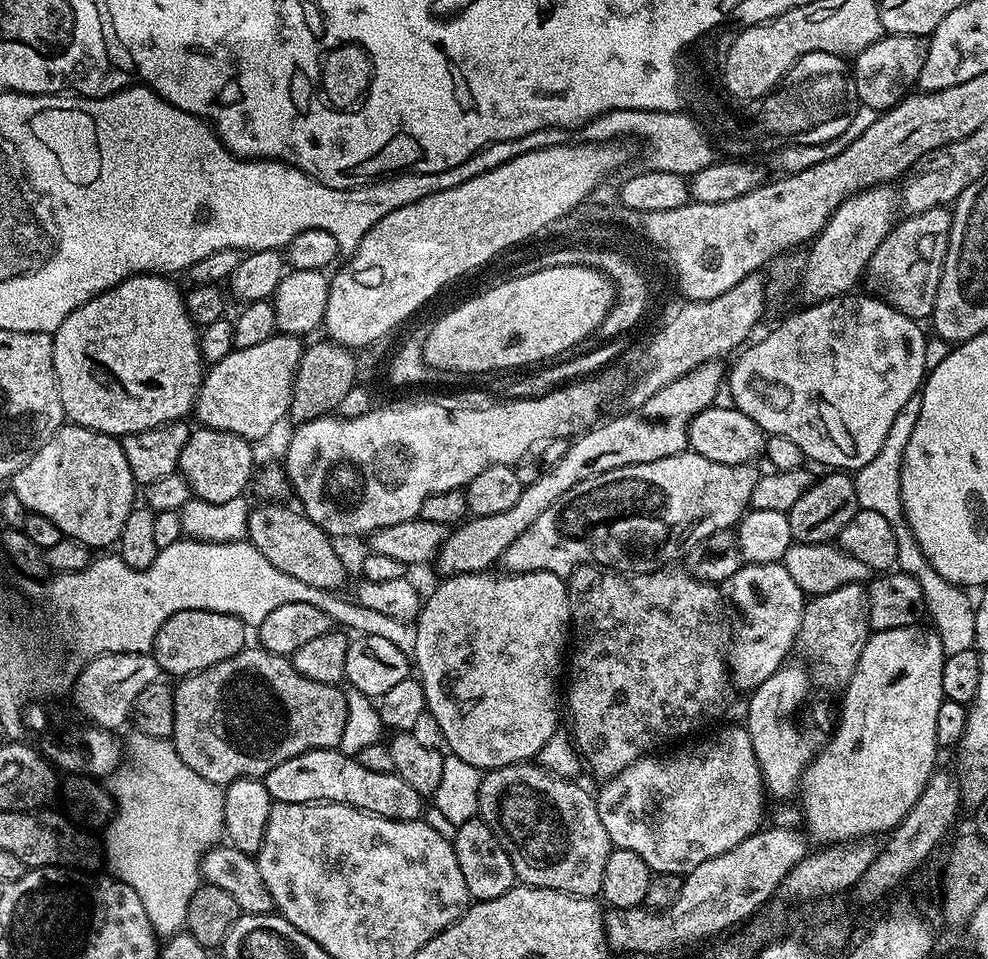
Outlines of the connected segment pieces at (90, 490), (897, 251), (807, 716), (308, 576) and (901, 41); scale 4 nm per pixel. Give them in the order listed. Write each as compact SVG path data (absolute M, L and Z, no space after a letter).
M71 422L65 423L36 451L34 458L22 466L22 470L14 473L10 490L22 498L25 510L42 514L42 518L50 518L67 539L82 542L93 550L111 549L108 547L119 541L122 526L126 526L126 518L130 518L130 510L138 504L138 485L130 470L130 462L126 462L120 440Z
M947 207L905 215L882 240L882 246L874 250L874 258L870 258L867 279L872 279L885 292L889 304L912 320L927 321L934 310L951 225L952 213Z
M789 663L780 668L762 686L751 689L748 700L748 721L746 727L750 734L750 742L754 742L754 754L758 758L758 766L764 775L764 786L769 797L777 796L784 800L787 796L795 797L800 786L800 777L808 765L812 763L832 738L834 731L834 704L822 693L816 692L816 684L812 676L800 664Z
M267 501L249 511L247 539L272 566L292 578L301 579L327 592L341 591L346 584L346 566L328 533L299 509L282 502Z
M885 34L875 40L866 50L862 50L854 57L854 75L856 78L856 99L863 107L872 108L877 112L888 112L905 96L917 87L920 71L926 62L929 37L926 36L898 36Z

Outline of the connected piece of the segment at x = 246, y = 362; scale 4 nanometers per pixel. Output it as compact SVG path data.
M277 334L266 342L258 342L258 346L237 348L226 354L221 361L211 365L204 373L204 380L196 395L194 416L205 428L226 430L246 438L250 442L257 442L263 436L268 436L280 424L280 419L288 416L288 407L292 401L294 378L298 370L298 362L302 358L306 344L299 336Z

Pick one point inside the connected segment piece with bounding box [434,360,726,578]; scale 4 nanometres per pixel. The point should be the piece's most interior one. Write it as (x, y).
(658, 428)

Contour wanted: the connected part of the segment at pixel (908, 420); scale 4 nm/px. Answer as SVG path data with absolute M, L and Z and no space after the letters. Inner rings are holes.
M915 395L902 406L902 410L899 410L878 454L875 454L873 460L867 462L866 466L862 466L854 472L854 490L858 494L861 508L874 510L874 514L882 514L882 518L886 518L886 522L890 522L890 526L894 530L894 538L898 542L896 568L910 574L910 578L914 578L919 584L927 585L928 579L933 579L934 573L926 554L922 554L922 546L918 546L918 538L914 538L914 534L906 522L902 510L902 494L900 493L902 458L906 450L906 442L910 442L910 434L914 431L914 422L918 422L919 413L920 397Z

